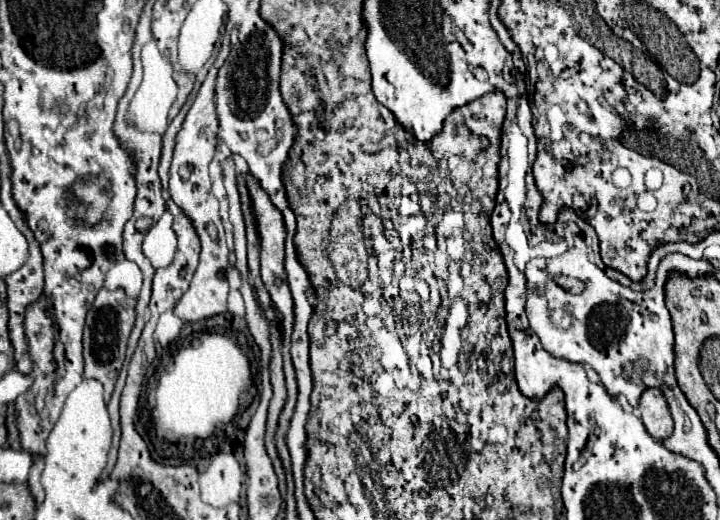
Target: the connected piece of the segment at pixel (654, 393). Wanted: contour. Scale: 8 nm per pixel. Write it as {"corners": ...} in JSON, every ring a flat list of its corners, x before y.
{"corners":[[647,388,641,398,639,398,639,406,637,412,647,428,647,432,657,438,657,440,665,440,671,436,673,432,673,420,667,408,667,402,661,394,659,388]]}

